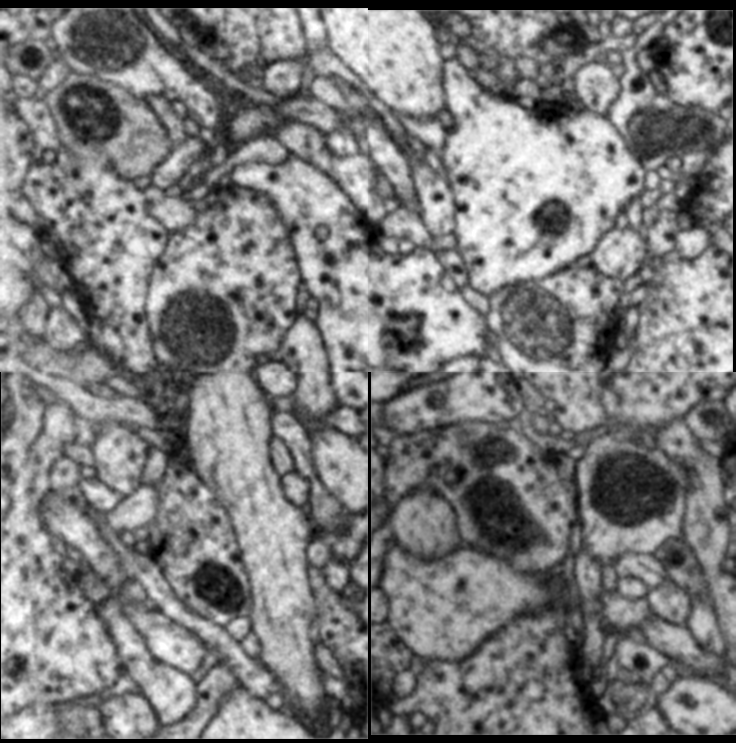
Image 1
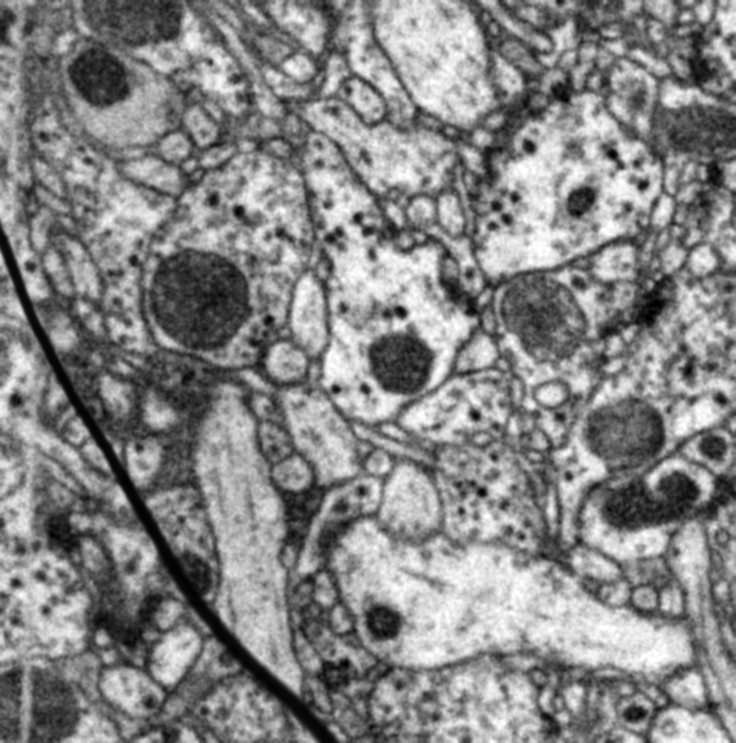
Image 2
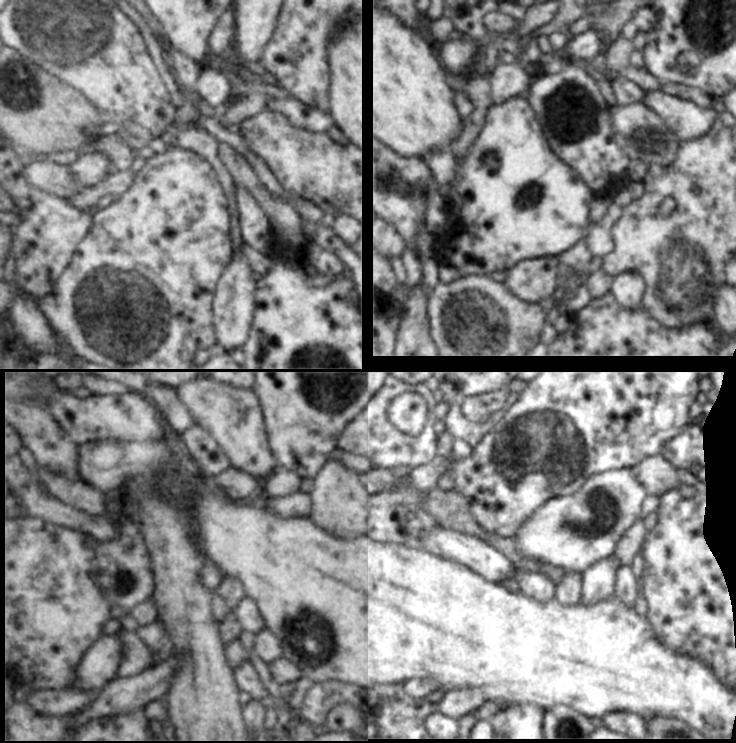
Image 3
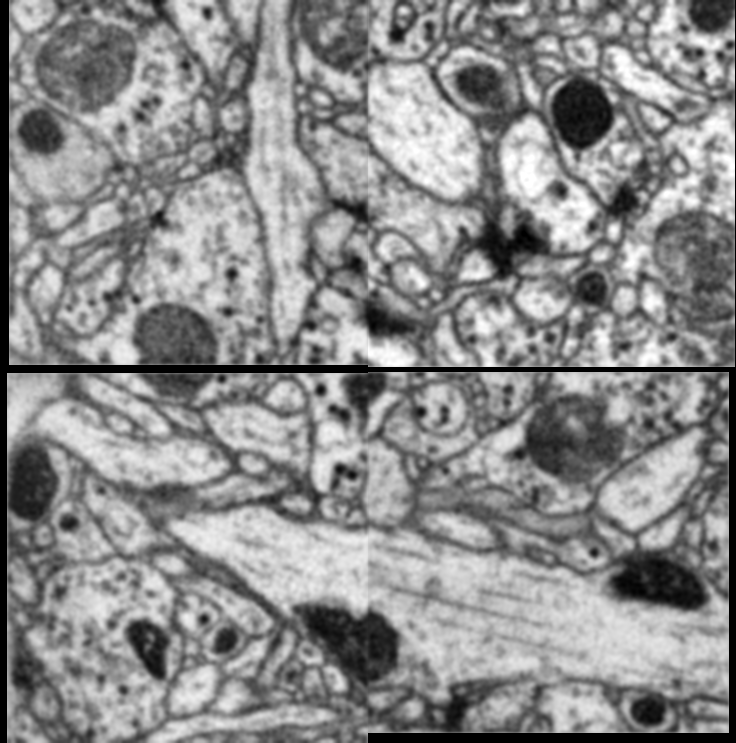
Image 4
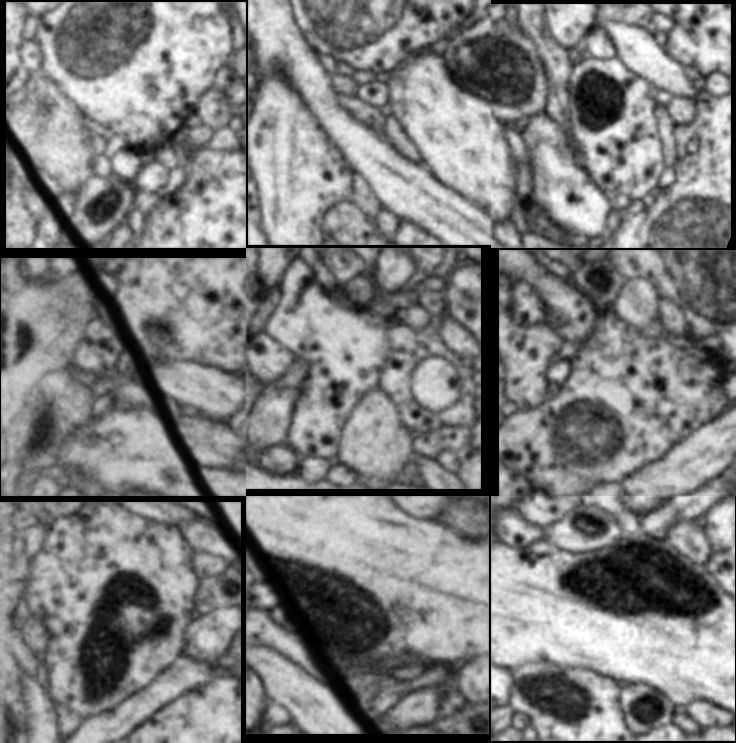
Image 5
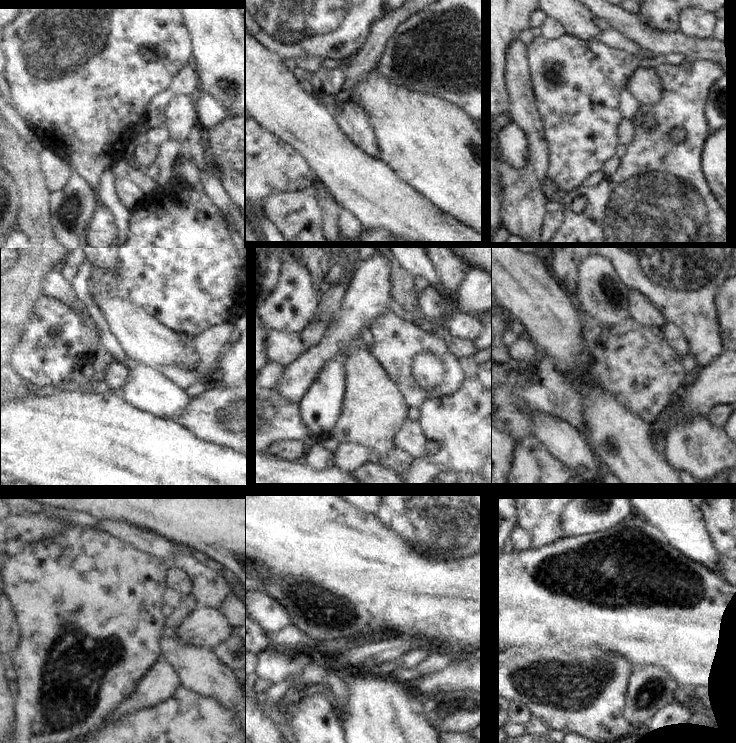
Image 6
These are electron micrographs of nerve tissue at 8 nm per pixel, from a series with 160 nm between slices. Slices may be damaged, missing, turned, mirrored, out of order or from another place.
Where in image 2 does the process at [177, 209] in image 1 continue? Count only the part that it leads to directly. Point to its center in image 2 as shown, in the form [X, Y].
[151, 171]

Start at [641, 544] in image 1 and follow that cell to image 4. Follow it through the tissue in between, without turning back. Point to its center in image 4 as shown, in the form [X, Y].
[653, 487]

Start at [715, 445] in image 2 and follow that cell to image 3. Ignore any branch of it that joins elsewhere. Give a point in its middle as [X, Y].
[658, 476]

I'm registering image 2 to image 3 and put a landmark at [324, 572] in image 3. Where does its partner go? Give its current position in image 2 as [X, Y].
[394, 556]

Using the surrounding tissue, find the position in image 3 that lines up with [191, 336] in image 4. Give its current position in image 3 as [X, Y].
[139, 307]

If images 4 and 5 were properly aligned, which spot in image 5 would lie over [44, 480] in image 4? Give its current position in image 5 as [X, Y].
[57, 430]

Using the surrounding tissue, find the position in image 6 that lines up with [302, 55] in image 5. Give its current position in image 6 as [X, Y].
[250, 51]

